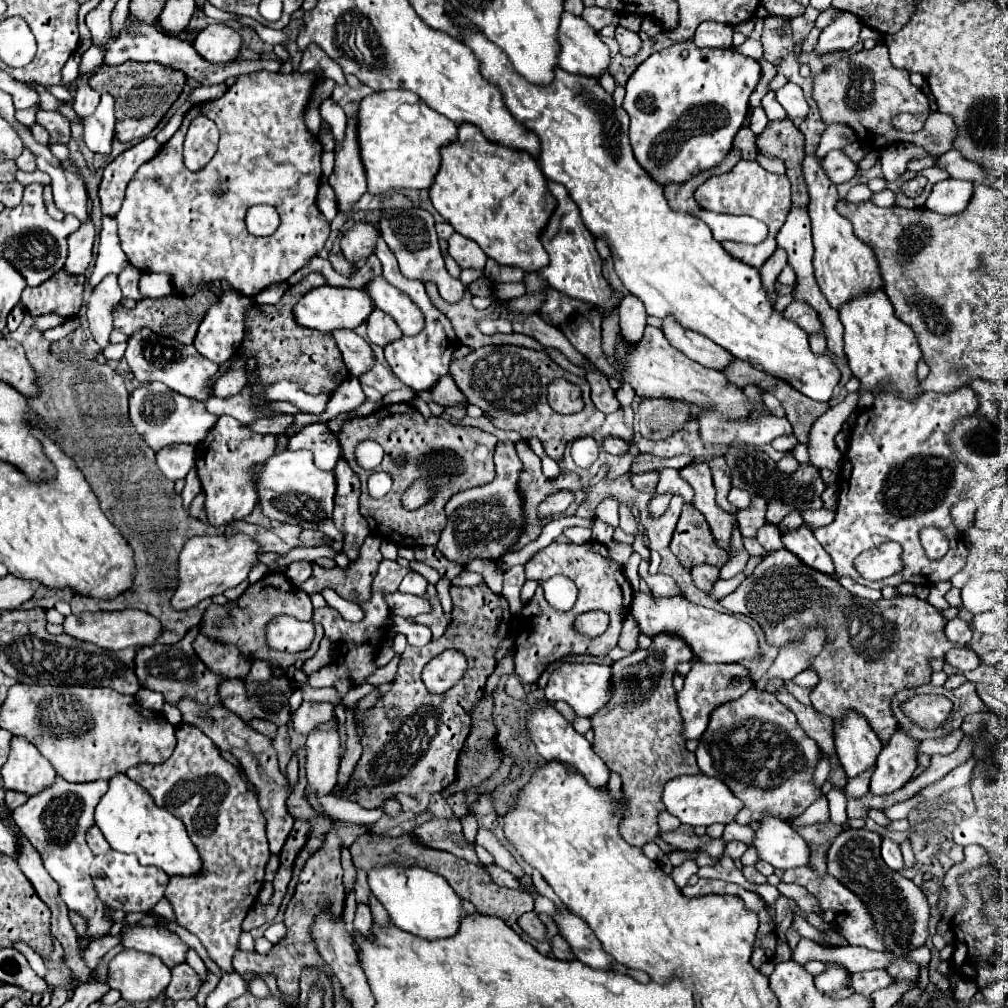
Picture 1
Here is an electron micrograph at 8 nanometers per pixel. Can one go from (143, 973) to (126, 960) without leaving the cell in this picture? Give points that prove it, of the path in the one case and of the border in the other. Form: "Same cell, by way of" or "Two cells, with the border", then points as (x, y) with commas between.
Same cell, by way of (136, 964)

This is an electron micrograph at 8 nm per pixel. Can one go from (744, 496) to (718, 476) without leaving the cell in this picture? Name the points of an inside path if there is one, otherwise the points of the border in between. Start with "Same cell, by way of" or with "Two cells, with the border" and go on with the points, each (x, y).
Two cells, with the border (732, 486), (727, 499), (729, 503), (740, 511)

